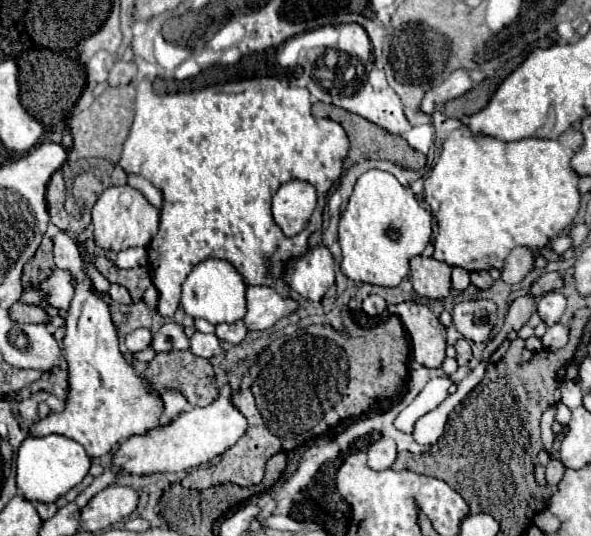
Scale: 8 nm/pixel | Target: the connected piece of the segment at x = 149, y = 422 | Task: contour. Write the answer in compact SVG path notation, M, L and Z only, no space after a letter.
M60 231L54 237L54 259L56 267L72 275L74 297L66 315L66 335L62 339L64 357L68 361L68 397L64 411L50 413L48 417L32 423L30 435L64 435L80 443L88 457L102 457L118 447L128 437L146 433L148 429L160 425L162 417L162 397L152 393L146 377L138 375L134 367L122 357L118 347L116 327L110 319L108 303L96 295L92 279L86 275L86 265L82 261L80 249L70 233Z

